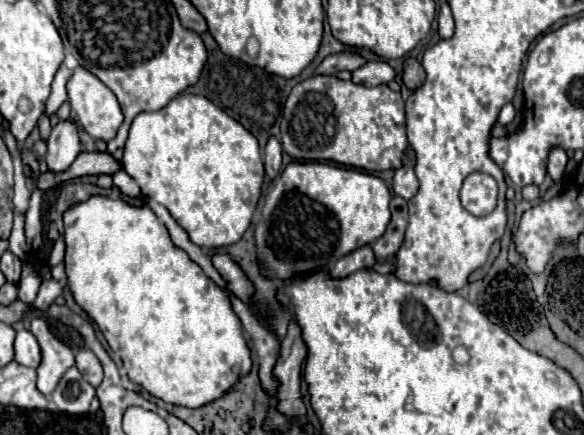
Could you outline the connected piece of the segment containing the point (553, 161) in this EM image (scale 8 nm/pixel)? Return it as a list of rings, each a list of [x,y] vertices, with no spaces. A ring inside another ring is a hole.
[[[554,148],[550,152],[550,160],[548,160],[548,174],[552,176],[554,182],[560,182],[564,172],[566,172],[566,162],[568,162],[568,156],[564,150],[560,148]]]

